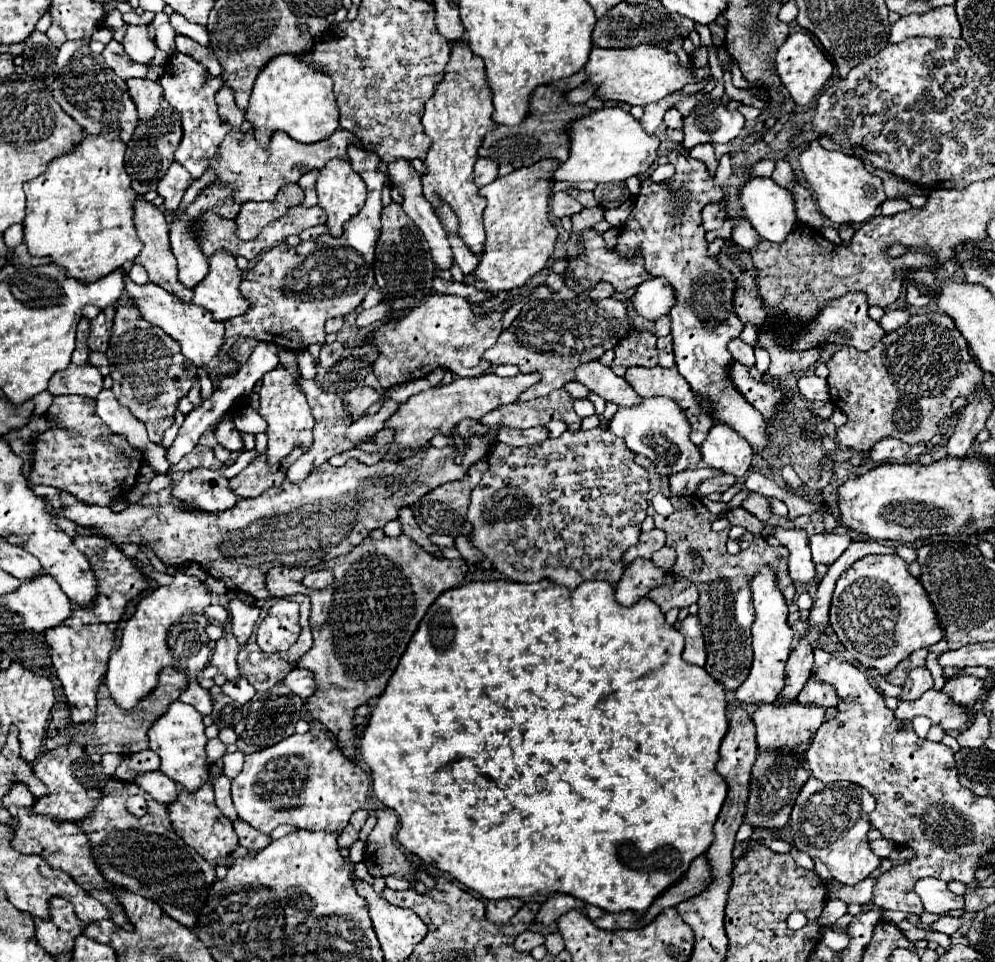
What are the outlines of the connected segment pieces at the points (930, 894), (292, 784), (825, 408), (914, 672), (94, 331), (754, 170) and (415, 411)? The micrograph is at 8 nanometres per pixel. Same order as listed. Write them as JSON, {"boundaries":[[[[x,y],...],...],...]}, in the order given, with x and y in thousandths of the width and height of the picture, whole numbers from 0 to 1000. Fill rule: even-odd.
{"boundaries":[[[[927,913],[927,915],[921,915],[919,925],[925,931],[929,944],[937,950],[951,950],[953,946],[963,946],[965,942],[969,942],[967,931],[957,929],[949,915]]],[[[314,755],[308,763],[293,763],[275,775],[249,784],[243,802],[233,811],[233,832],[239,848],[265,867],[281,857],[344,865],[354,844],[366,838],[370,817],[372,805],[346,788],[326,755]],[[295,832],[302,834],[291,838]]],[[[816,418],[816,430],[824,437],[830,437],[834,435],[834,430],[838,428],[838,422],[836,420],[830,420],[830,418]]],[[[923,692],[923,694],[917,694],[913,699],[913,705],[907,713],[907,728],[921,728],[925,726],[931,717],[935,717],[939,713],[939,707],[937,707],[937,701],[931,692]]],[[[109,318],[108,320],[103,320],[101,326],[90,335],[90,351],[88,351],[90,364],[107,366],[109,353],[111,353],[111,347],[113,347],[115,328],[116,319]]],[[[764,166],[754,175],[754,183],[774,183],[778,177],[778,166]]],[[[484,389],[476,393],[458,393],[452,399],[446,401],[436,401],[432,405],[420,407],[412,412],[408,418],[400,422],[400,426],[388,437],[386,445],[396,447],[396,462],[402,468],[422,468],[424,464],[432,462],[432,457],[438,451],[450,451],[458,441],[466,435],[482,437],[484,430],[505,422],[505,420],[515,420],[519,418],[521,410],[527,407],[531,401],[539,399],[543,395],[543,389],[521,389],[515,393],[505,393],[498,389]]]]}

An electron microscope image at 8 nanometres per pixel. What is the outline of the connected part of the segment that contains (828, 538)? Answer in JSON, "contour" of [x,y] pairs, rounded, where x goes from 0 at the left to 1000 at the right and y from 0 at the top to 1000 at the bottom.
{"contour":[[[818,555],[814,559],[814,570],[816,570],[816,582],[818,586],[836,586],[854,565],[854,559],[848,555]]]}

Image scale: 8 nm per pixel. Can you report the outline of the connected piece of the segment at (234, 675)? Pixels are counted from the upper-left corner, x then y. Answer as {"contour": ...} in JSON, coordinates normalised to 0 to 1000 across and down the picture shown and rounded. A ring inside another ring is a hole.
{"contour":[[[229,647],[225,651],[225,655],[227,655],[227,659],[217,667],[217,674],[215,674],[211,690],[217,692],[233,709],[233,707],[243,705],[243,701],[239,699],[239,690],[237,690],[237,678],[241,676],[241,669],[237,667],[235,659],[231,657]]]}

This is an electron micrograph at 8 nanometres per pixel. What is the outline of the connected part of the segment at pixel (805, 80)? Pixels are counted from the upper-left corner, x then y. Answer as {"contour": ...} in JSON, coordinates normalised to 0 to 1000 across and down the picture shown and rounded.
{"contour":[[[796,33],[792,37],[792,42],[780,54],[780,69],[778,69],[778,73],[784,79],[786,89],[794,96],[794,102],[800,108],[810,110],[830,89],[832,81],[836,79],[836,64],[818,46],[818,42],[814,40],[814,35],[810,35],[810,33]]]}

